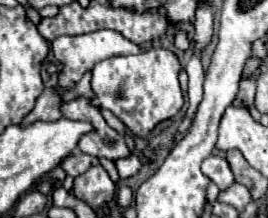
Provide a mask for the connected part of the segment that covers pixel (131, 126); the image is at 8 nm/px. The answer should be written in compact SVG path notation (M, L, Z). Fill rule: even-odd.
M150 48L138 56L112 56L92 68L96 90L92 88L94 98L88 102L100 110L110 110L134 136L146 138L160 122L174 118L184 104L178 72L180 62L176 54L162 48Z

